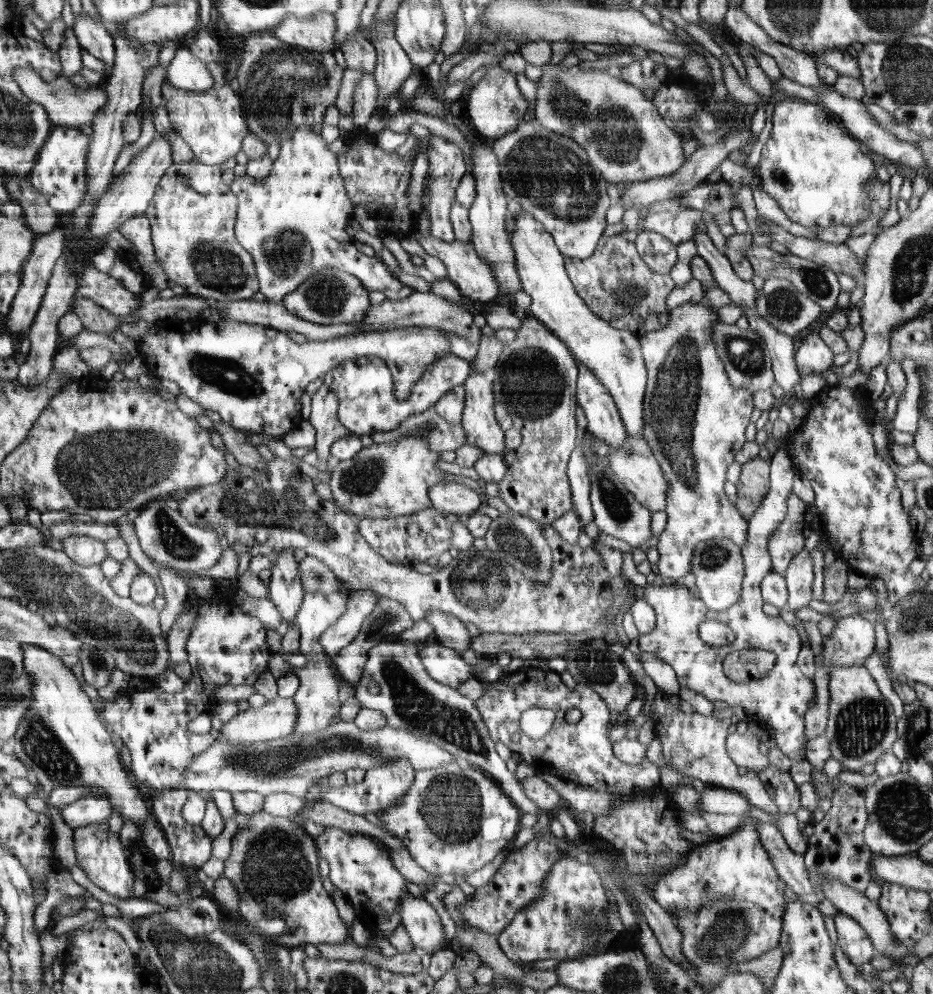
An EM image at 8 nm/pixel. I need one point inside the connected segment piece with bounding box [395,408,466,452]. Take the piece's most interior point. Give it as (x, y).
(438, 433)

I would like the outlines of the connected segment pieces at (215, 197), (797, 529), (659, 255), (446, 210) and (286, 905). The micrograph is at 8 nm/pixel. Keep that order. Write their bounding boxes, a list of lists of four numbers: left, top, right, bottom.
[[145,160,260,301],[768,493,813,575],[635,228,678,275],[424,135,469,243],[223,811,352,949]]

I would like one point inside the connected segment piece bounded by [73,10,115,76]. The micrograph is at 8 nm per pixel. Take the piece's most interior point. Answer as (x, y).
(93, 36)

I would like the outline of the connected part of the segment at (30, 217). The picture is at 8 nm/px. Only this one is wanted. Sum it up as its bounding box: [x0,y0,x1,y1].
[6,178,58,235]

